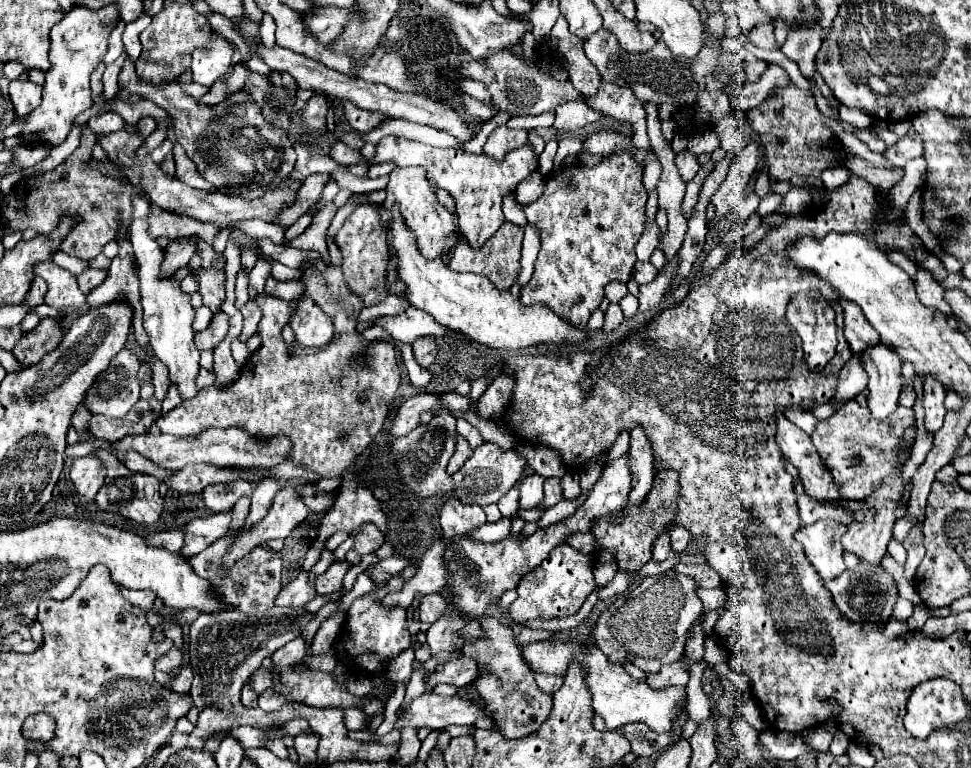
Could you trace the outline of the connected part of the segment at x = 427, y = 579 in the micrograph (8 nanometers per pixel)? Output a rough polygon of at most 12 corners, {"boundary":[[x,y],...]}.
{"boundary":[[436,540],[401,591],[382,599],[409,608],[418,592],[450,593],[444,544]]}

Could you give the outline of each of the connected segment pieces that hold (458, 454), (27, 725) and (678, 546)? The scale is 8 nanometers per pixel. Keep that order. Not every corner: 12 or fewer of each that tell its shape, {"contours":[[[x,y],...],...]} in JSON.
{"contours":[[[462,436],[446,472],[454,474],[470,458],[472,448]],[[46,712],[30,714],[22,724],[26,740],[48,744],[56,736],[56,722]],[[684,528],[669,530],[670,545],[681,552],[690,543]]]}

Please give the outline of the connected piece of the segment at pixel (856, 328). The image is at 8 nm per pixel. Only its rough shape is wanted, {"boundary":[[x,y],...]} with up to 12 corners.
{"boundary":[[856,304],[844,310],[844,338],[852,352],[876,344],[878,334]]}

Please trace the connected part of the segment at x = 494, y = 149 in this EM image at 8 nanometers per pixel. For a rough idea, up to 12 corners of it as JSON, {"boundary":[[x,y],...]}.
{"boundary":[[500,126],[488,136],[484,154],[500,160],[524,146],[526,130]]}

